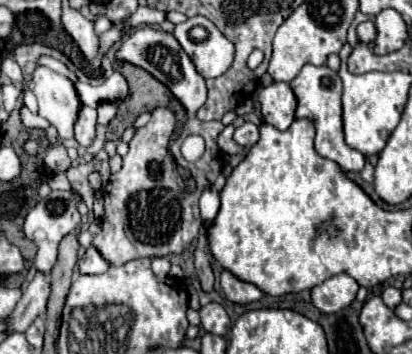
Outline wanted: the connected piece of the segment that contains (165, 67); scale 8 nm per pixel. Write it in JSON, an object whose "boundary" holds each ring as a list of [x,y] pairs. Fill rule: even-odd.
{"boundary":[[[151,25],[135,27],[123,39],[123,43],[117,47],[115,59],[149,71],[155,79],[159,79],[163,85],[169,87],[169,91],[181,101],[181,105],[187,109],[187,115],[191,115],[191,117],[197,113],[199,107],[203,107],[203,103],[207,99],[205,79],[197,73],[195,65],[191,63],[189,55],[183,51],[183,47],[179,45],[179,41],[175,39],[173,33],[165,33],[165,31],[153,29]]]}

